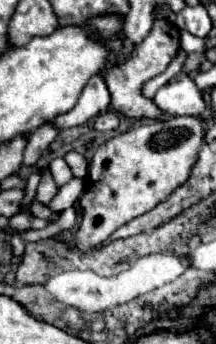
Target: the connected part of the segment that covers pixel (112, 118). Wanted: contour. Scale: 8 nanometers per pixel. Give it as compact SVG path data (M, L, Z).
M108 110L108 112L100 114L94 122L94 130L98 130L98 132L114 130L114 128L118 128L118 114L114 110Z

